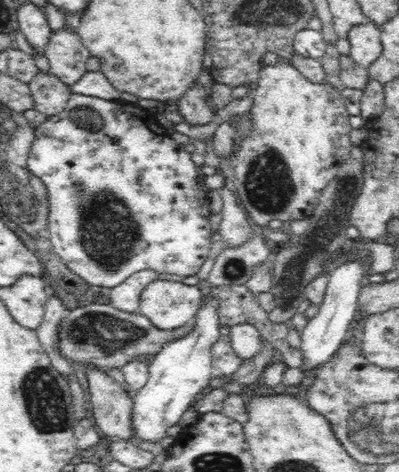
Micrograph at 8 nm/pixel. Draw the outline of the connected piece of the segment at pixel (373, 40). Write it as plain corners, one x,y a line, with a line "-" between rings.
372,21
351,27
347,39
350,42
349,56
362,68
367,69
382,53
380,27

